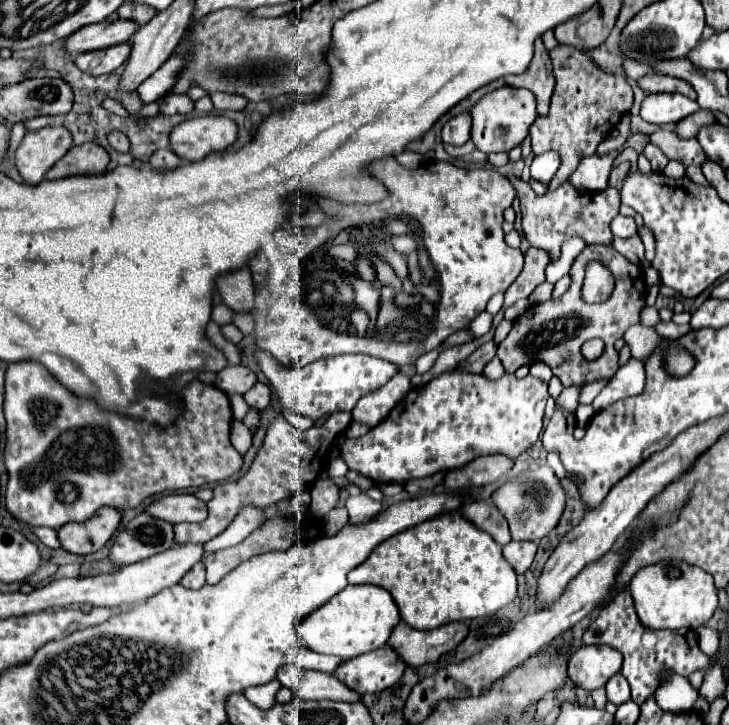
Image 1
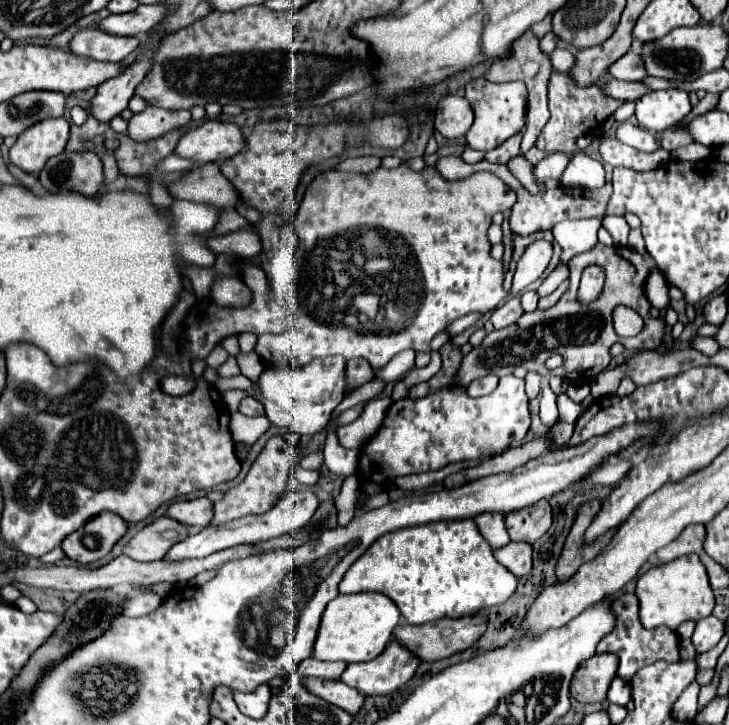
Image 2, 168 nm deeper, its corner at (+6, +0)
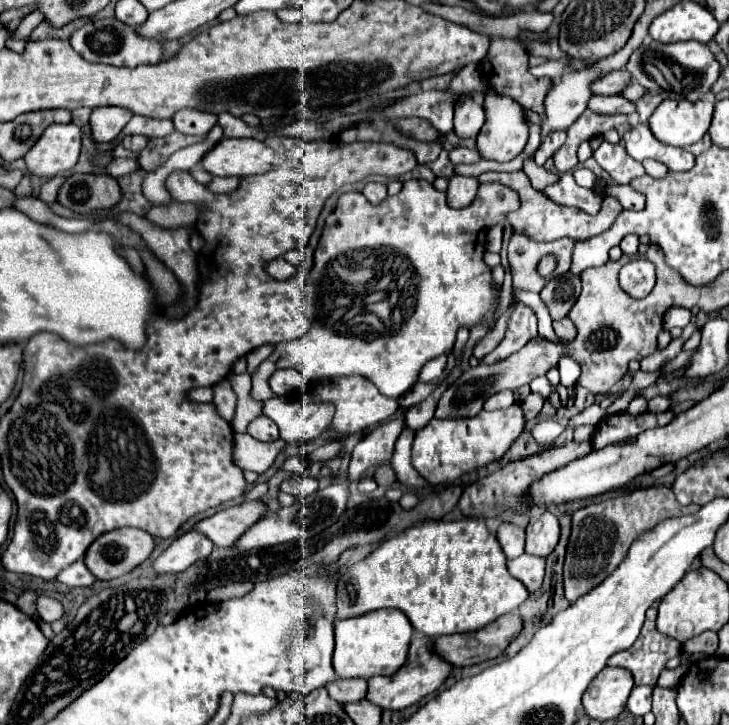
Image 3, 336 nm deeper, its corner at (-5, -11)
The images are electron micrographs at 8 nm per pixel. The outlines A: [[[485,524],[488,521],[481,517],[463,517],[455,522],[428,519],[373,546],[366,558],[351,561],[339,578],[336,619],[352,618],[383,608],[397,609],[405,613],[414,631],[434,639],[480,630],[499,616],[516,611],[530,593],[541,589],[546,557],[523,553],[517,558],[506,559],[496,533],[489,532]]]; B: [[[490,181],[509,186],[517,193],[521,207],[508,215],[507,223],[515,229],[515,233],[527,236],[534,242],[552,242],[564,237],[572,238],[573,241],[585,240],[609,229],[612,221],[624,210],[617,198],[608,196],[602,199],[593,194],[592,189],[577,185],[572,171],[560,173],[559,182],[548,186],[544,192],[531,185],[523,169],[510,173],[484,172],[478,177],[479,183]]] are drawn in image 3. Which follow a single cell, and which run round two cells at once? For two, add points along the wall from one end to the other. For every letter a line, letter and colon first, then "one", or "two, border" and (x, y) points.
A: two, border (506, 559), (505, 564), (508, 571), (530, 592)
B: two, border (544, 192), (559, 203), (578, 207), (591, 214), (599, 208), (602, 199)

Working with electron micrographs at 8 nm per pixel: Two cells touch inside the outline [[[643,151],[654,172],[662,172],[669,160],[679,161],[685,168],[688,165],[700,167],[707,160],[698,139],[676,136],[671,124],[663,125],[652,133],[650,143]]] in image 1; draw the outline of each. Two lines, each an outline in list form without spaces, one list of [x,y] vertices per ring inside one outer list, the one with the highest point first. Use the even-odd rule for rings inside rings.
[[[671,124],[663,125],[652,133],[650,143],[661,149],[668,160],[679,161],[685,168],[688,165],[700,167],[701,163],[707,160],[698,139],[676,136]]]
[[[648,143],[643,151],[643,155],[645,155],[646,159],[648,159],[648,162],[651,164],[652,171],[662,172],[666,165],[668,165],[668,157],[666,157],[657,146]]]

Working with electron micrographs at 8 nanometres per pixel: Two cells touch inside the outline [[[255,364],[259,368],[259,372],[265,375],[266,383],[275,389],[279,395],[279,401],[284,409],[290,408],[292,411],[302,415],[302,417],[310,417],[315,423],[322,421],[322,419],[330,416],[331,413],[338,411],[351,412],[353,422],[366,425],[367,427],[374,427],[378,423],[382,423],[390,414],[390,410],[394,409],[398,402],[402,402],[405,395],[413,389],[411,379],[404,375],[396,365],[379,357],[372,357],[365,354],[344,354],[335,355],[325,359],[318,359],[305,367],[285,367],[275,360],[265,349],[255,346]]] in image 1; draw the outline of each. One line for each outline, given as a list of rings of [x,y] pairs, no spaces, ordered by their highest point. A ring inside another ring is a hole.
[[[256,345],[253,358],[259,372],[265,375],[266,383],[278,392],[283,408],[290,408],[302,417],[310,417],[315,423],[322,421],[331,413],[352,412],[360,398],[381,389],[382,385],[385,385],[399,371],[396,365],[365,354],[335,355],[297,368],[285,367],[269,352]]]
[[[397,371],[381,389],[367,393],[360,398],[352,409],[353,422],[374,427],[382,423],[394,409],[398,402],[402,402],[405,395],[413,389],[411,379],[402,371]]]

